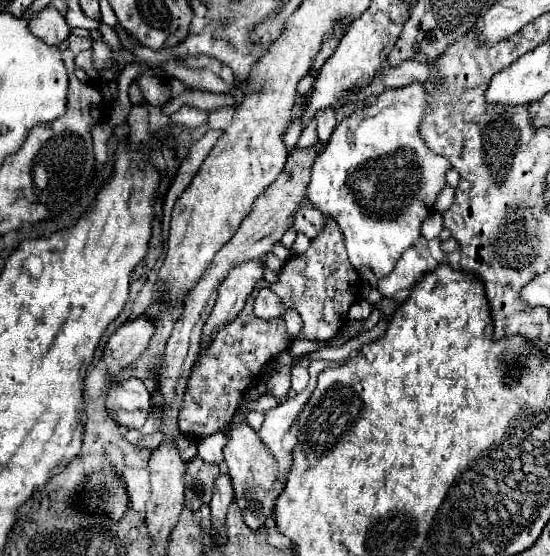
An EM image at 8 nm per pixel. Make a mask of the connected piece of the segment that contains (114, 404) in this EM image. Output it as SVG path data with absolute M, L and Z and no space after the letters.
M131 377L109 389L107 409L119 425L127 429L141 429L151 413L151 393L141 379Z

